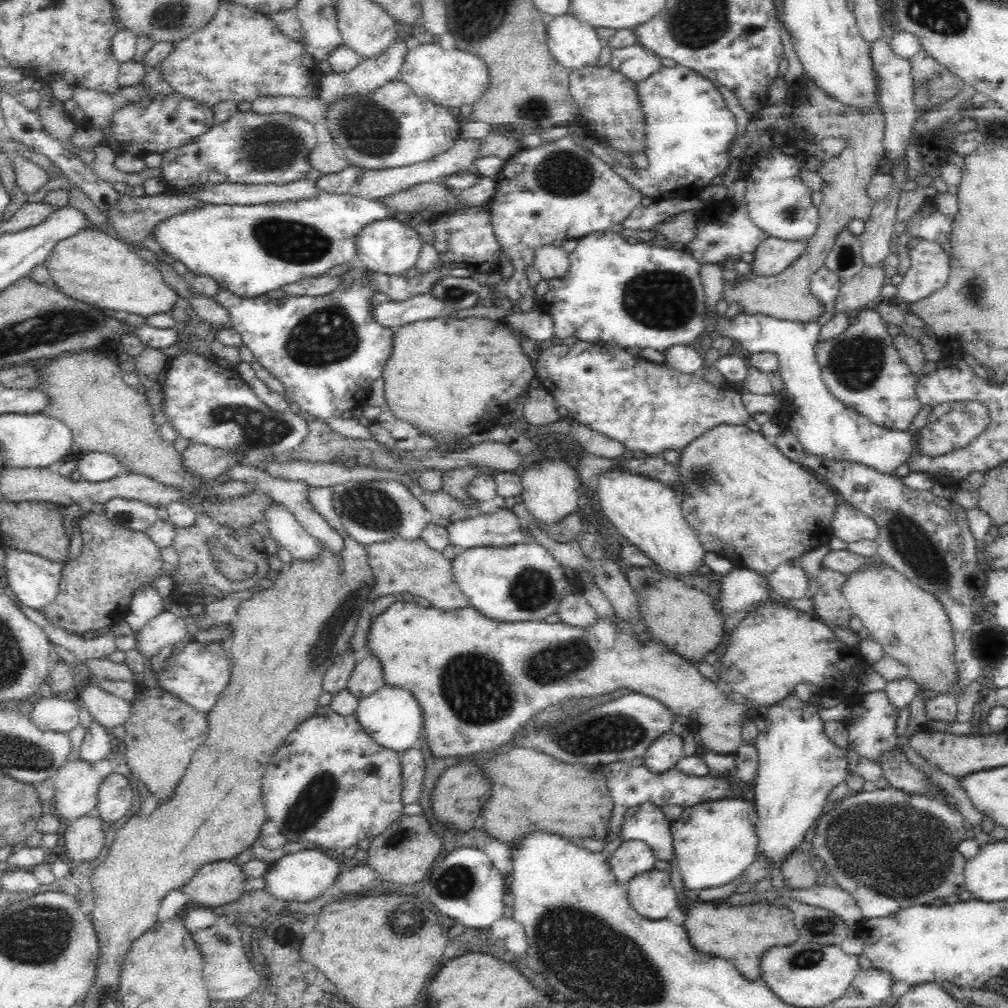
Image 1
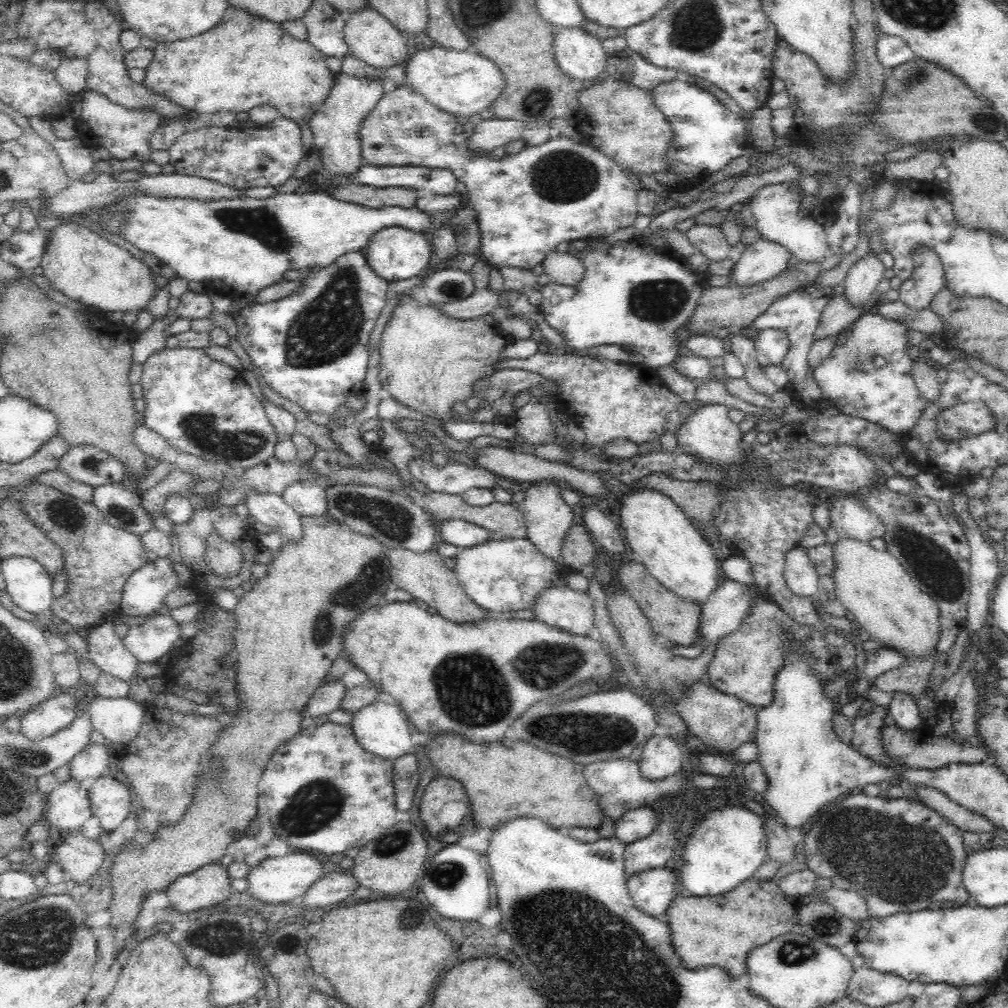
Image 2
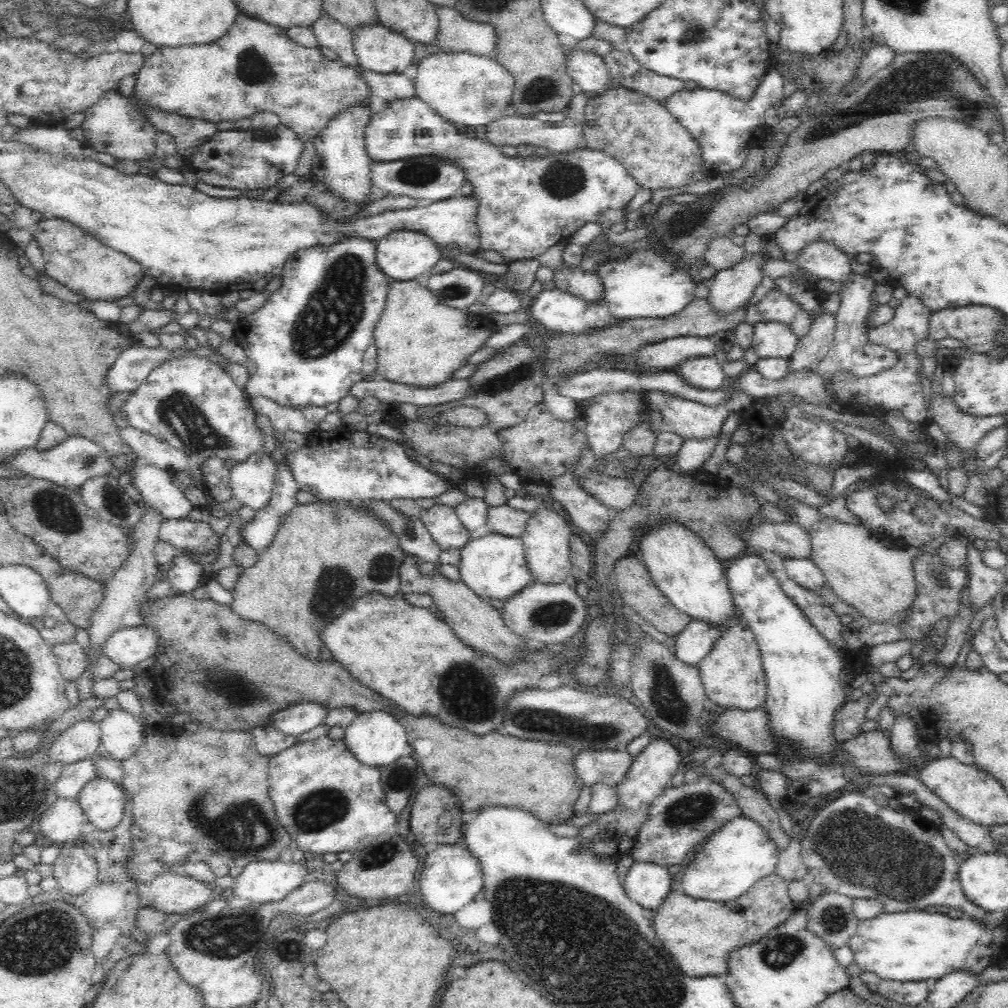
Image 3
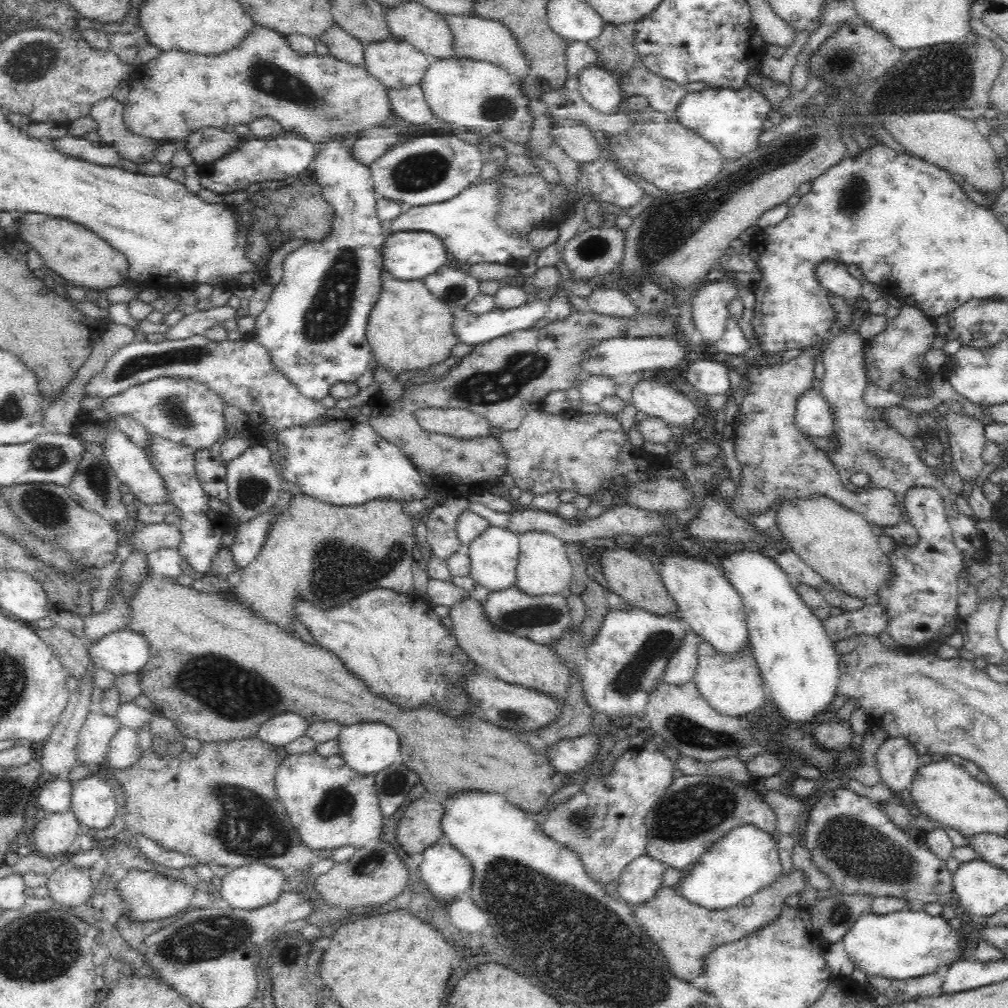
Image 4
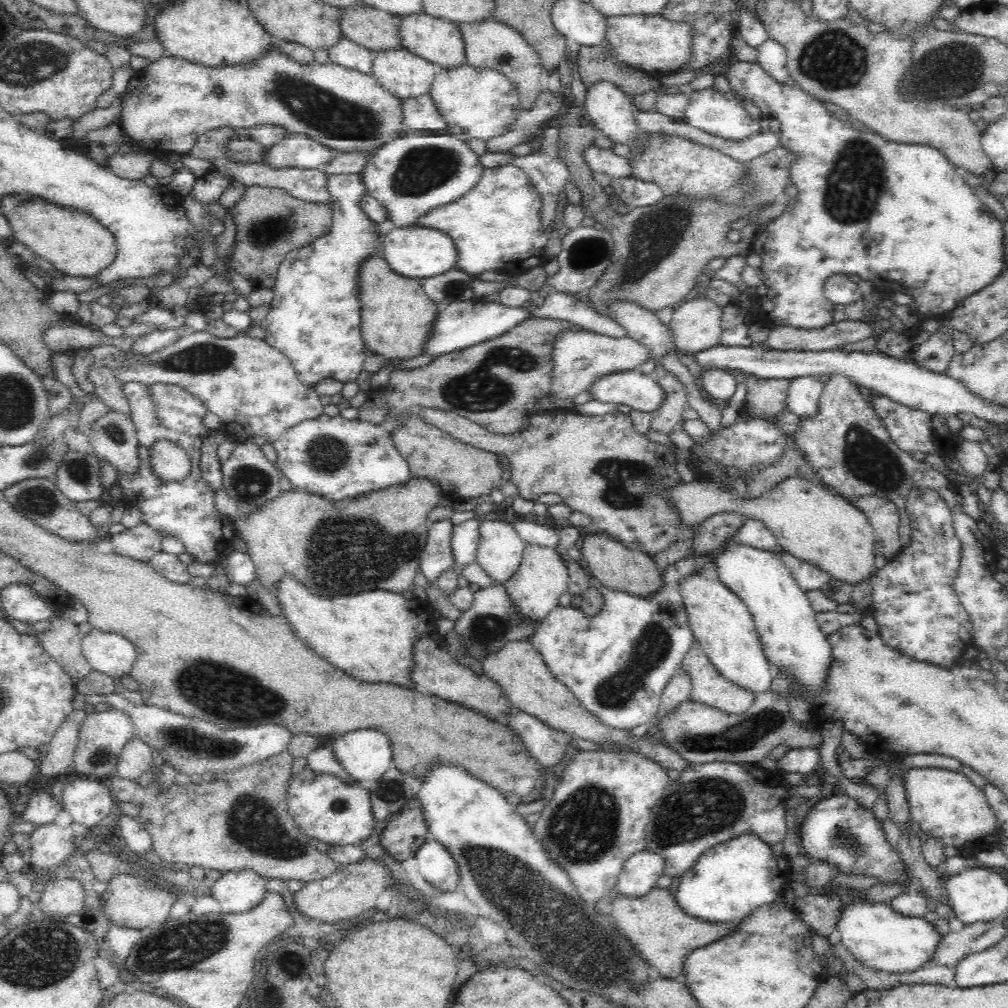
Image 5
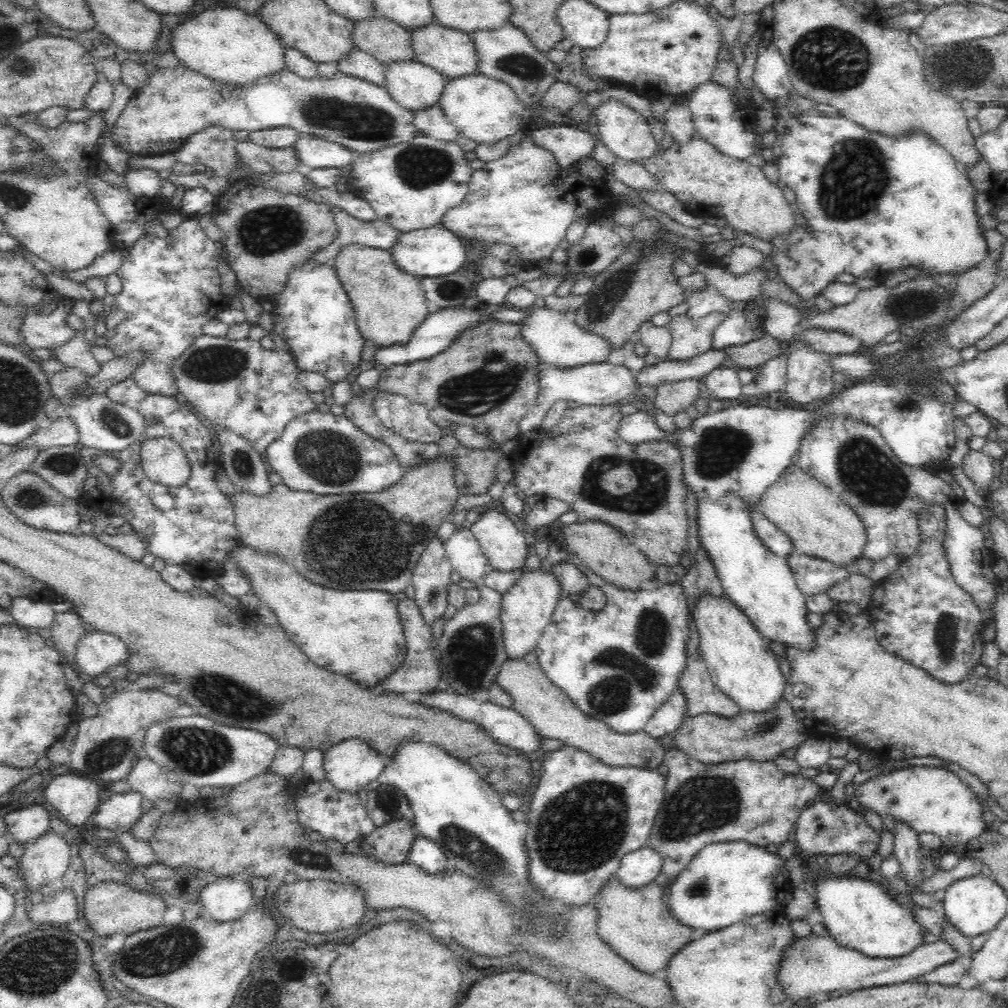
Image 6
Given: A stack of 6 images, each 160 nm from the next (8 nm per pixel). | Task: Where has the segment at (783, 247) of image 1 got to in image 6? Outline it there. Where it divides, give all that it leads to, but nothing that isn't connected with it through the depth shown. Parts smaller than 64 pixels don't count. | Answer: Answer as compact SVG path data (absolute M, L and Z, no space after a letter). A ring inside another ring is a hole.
M723 312L710 313L699 319L688 319L684 314L672 317L668 322L672 344L666 354L667 360L690 360L712 350L712 330L724 319Z

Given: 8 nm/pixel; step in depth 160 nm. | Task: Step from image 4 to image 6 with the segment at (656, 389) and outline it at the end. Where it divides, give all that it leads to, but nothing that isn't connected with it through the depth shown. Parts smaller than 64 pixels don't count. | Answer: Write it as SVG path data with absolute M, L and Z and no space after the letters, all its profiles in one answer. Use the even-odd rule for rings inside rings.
M592 362L568 369L540 364L537 369L537 380L539 390L536 401L530 411L522 417L519 434L528 434L539 429L550 408L560 400L576 402L578 405L614 405L638 390L634 373L622 364L609 362Z

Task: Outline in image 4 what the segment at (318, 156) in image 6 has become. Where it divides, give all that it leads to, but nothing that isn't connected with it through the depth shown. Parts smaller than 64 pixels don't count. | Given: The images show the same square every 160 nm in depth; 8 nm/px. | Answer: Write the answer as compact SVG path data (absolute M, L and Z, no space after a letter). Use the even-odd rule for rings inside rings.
M283 130L269 139L258 139L248 134L242 136L235 149L212 164L202 164L198 172L214 182L214 188L210 190L224 192L225 195L229 192L243 191L253 182L277 181L287 176L305 173L308 168L313 167L316 153L316 146L298 133Z

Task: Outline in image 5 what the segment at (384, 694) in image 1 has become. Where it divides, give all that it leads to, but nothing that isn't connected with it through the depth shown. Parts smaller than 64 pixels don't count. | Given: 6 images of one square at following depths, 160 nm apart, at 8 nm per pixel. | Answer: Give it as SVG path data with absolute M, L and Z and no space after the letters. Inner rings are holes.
M353 730L330 745L342 768L359 781L379 779L393 762L390 741L382 731Z

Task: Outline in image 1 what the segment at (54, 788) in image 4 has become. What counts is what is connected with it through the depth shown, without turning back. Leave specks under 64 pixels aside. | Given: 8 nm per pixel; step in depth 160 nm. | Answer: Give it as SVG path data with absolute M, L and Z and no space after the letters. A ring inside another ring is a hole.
M93 723L85 732L84 740L78 752L78 758L90 765L94 765L104 759L111 759L115 755L112 748L110 733L102 725Z

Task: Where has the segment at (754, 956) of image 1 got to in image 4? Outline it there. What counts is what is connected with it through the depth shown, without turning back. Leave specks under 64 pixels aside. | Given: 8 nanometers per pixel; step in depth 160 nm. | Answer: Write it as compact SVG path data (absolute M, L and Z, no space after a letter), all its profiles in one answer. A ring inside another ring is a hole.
M794 870L791 874L782 875L776 882L759 890L752 897L746 898L738 906L723 911L712 911L702 906L695 906L687 902L686 898L678 893L677 888L663 886L656 890L652 901L631 906L631 908L633 908L632 915L638 916L638 922L642 922L646 935L658 945L666 957L672 975L682 981L691 982L702 974L704 958L708 956L708 952L766 926L785 906L786 896L801 894L807 890L805 874Z

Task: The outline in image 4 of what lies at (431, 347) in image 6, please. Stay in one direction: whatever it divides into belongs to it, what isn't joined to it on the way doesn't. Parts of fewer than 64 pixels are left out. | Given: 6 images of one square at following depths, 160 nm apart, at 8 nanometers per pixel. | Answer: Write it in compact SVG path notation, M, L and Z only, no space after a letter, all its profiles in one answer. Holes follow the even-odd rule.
M560 297L554 299L536 299L530 303L524 303L516 308L498 308L494 306L484 314L474 314L471 309L465 307L452 307L452 333L456 335L458 342L469 345L477 345L488 342L489 340L510 334L515 330L532 328L540 318L548 320L564 320L568 314L572 313L568 300Z

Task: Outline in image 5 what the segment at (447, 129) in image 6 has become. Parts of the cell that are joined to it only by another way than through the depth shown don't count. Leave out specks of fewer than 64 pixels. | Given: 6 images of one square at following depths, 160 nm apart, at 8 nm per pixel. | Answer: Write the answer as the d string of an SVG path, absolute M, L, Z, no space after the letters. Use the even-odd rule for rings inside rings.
M428 95L402 101L404 124L409 130L444 130L448 126L433 98Z

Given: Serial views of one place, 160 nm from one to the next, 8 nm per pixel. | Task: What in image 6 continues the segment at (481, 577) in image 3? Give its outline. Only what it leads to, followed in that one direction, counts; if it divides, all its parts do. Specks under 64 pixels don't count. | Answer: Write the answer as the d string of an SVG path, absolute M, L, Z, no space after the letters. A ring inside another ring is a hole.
M490 509L473 514L471 531L494 570L516 570L526 560L526 539L518 518Z

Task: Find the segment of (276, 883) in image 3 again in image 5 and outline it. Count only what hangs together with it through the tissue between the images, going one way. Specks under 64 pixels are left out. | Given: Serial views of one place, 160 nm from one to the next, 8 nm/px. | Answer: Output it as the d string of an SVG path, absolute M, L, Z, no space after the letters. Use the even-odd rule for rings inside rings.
M252 870L224 873L222 878L209 884L209 893L218 901L219 911L222 914L242 914L254 909L258 902L264 898L267 888L266 879Z

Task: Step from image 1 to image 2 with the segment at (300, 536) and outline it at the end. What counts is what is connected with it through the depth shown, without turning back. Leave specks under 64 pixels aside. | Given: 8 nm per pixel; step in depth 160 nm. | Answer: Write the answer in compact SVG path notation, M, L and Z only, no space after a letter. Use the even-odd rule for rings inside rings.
M250 488L248 492L244 503L254 520L271 526L283 540L296 541L302 536L300 516L284 503L280 495L266 494L255 488Z

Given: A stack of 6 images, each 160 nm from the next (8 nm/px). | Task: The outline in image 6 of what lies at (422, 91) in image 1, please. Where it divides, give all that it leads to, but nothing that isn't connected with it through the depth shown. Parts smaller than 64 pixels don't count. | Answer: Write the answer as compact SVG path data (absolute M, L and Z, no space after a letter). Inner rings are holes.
M482 73L449 79L440 97L439 105L442 107L448 122L457 128L459 134L474 140L476 144L492 144L500 142L503 138L518 137L522 122L527 120L528 113L525 104L518 100L510 85L498 79L488 78Z

